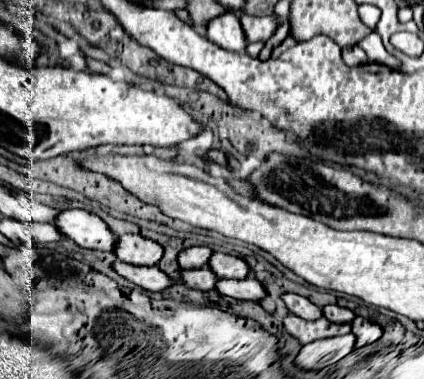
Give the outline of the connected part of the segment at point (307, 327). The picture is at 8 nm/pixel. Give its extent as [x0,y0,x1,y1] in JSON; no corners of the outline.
[283,315,351,345]

